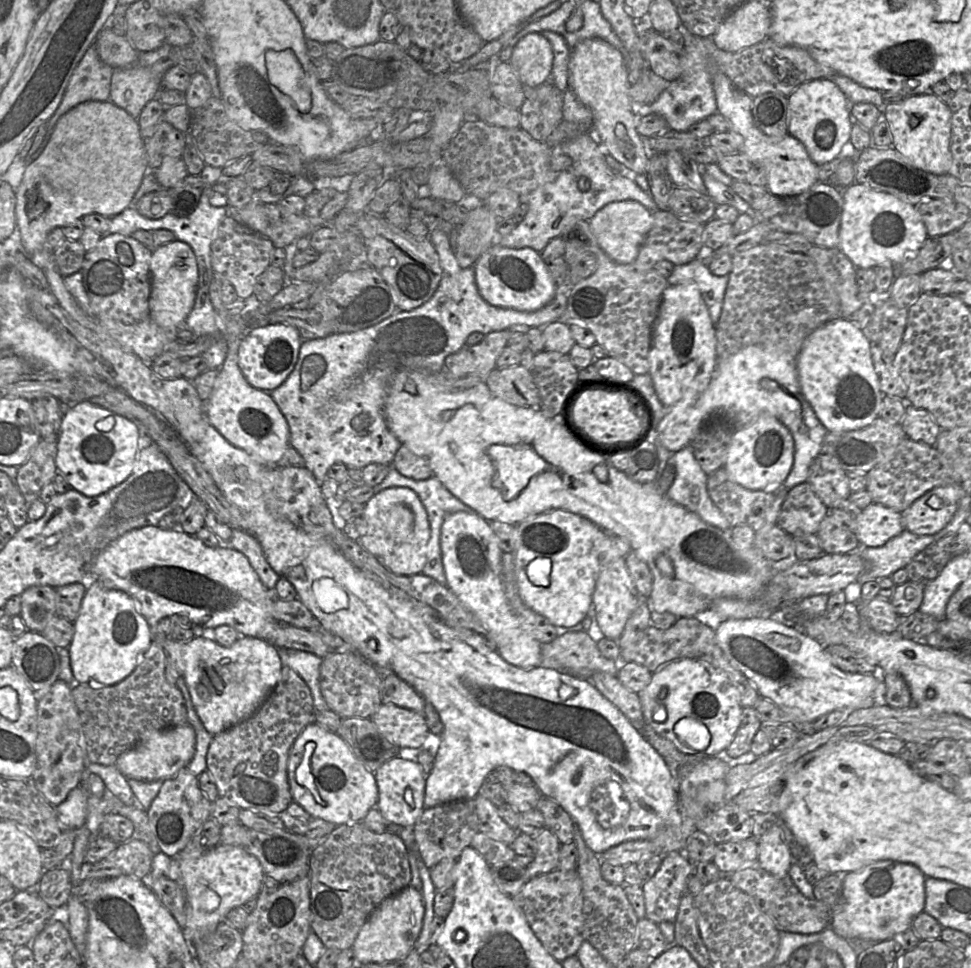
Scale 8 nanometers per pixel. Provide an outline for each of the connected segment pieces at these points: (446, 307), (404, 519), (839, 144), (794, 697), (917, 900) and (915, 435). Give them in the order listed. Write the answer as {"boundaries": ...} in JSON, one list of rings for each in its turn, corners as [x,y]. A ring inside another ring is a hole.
{"boundaries":[[[[441,220],[431,228],[428,239],[433,244],[441,267],[441,280],[433,296],[411,311],[396,311],[393,315],[370,327],[349,333],[330,334],[325,338],[303,340],[297,363],[287,379],[270,396],[284,415],[289,426],[289,445],[304,459],[307,468],[321,483],[326,479],[329,468],[342,463],[347,468],[363,469],[371,463],[391,466],[396,452],[402,445],[389,430],[384,407],[393,377],[401,370],[421,370],[428,373],[443,371],[447,356],[457,352],[473,332],[484,335],[507,329],[513,325],[541,328],[558,321],[565,313],[571,287],[570,268],[566,265],[566,281],[557,284],[554,299],[543,308],[525,312],[493,306],[480,295],[473,266],[459,266],[449,242],[449,233],[454,226]]],[[[391,487],[375,494],[362,514],[364,534],[360,544],[390,572],[401,576],[421,574],[427,555],[430,524],[418,495],[406,487]]],[[[826,78],[805,82],[788,96],[788,133],[804,145],[809,157],[817,165],[834,159],[850,140],[853,124],[851,104],[843,91]]],[[[772,614],[728,619],[715,628],[718,645],[730,664],[755,687],[760,697],[780,706],[794,724],[811,724],[834,711],[884,705],[885,684],[872,674],[844,672],[833,665],[827,649],[798,626]]],[[[892,860],[872,862],[860,870],[849,872],[843,882],[839,902],[832,907],[830,928],[846,939],[863,939],[878,943],[892,938],[899,938],[903,932],[912,928],[913,920],[925,906],[925,875],[913,864]]],[[[913,404],[905,408],[901,425],[907,437],[928,445],[935,444],[942,430],[928,410]]]]}

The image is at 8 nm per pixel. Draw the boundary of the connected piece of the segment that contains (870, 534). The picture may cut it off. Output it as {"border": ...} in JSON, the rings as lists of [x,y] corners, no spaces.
{"border":[[[871,503],[861,510],[854,534],[862,547],[880,547],[903,530],[900,512]]]}

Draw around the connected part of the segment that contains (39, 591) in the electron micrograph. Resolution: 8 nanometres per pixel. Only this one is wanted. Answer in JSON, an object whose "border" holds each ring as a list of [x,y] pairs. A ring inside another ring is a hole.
{"border":[[[31,586],[21,595],[20,617],[27,630],[42,632],[56,616],[56,592],[51,586]]]}

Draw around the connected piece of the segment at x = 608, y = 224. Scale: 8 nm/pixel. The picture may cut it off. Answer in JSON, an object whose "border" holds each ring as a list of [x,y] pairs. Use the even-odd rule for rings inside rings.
{"border":[[[637,201],[612,202],[598,210],[589,220],[599,247],[615,263],[633,263],[653,224],[653,213]]]}

